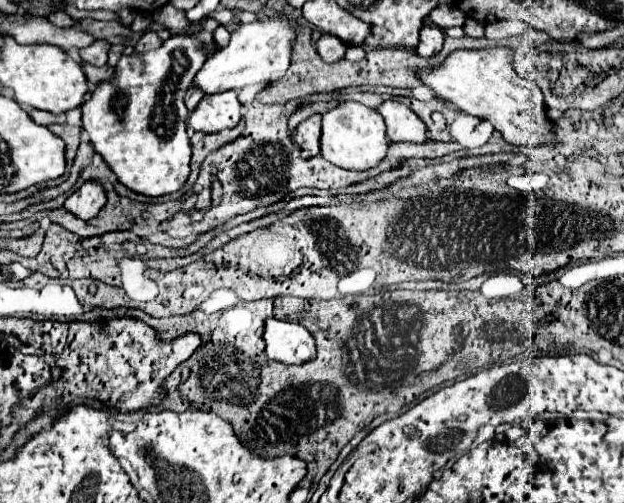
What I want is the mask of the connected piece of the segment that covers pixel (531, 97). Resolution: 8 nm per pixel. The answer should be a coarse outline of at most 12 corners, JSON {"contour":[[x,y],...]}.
{"contour":[[509,48],[457,50],[425,86],[513,146],[557,144]]}

